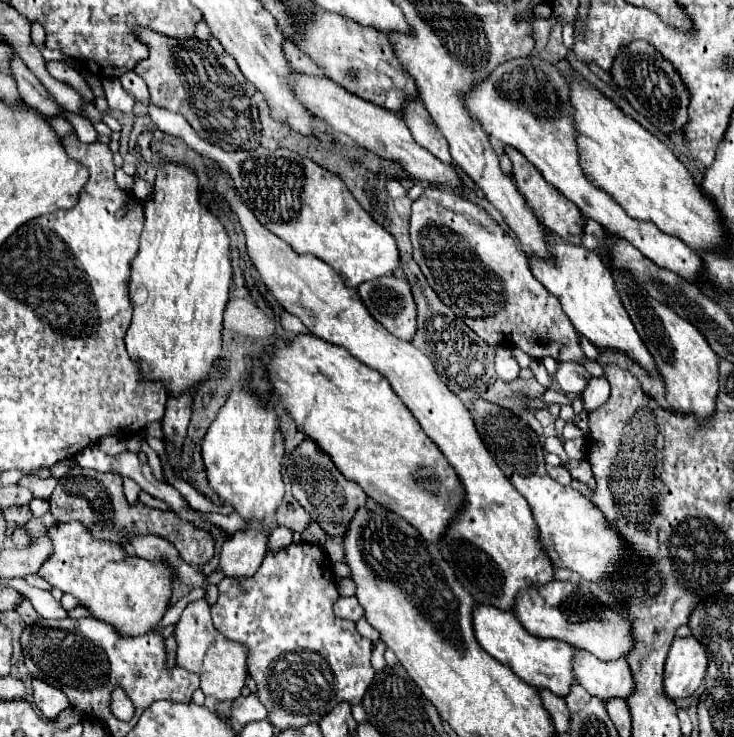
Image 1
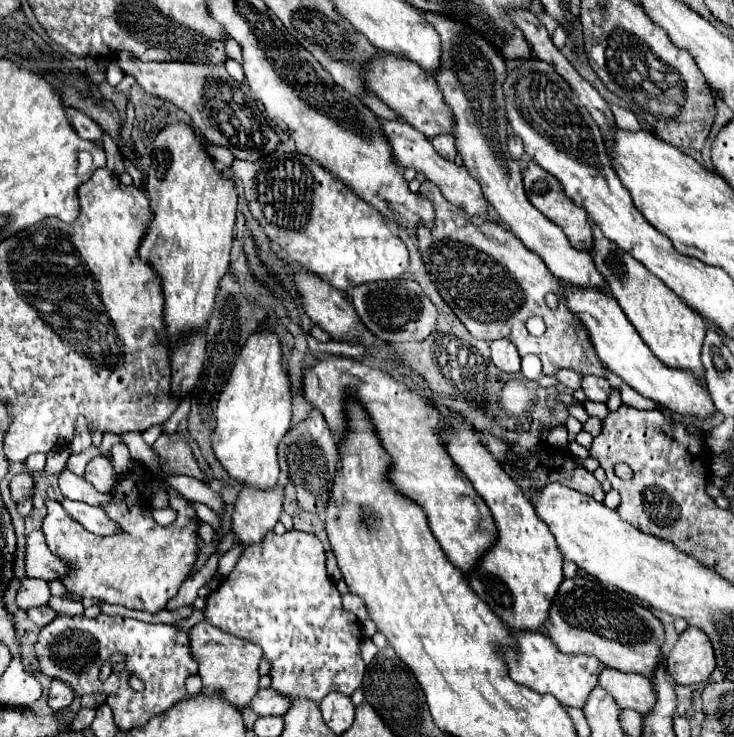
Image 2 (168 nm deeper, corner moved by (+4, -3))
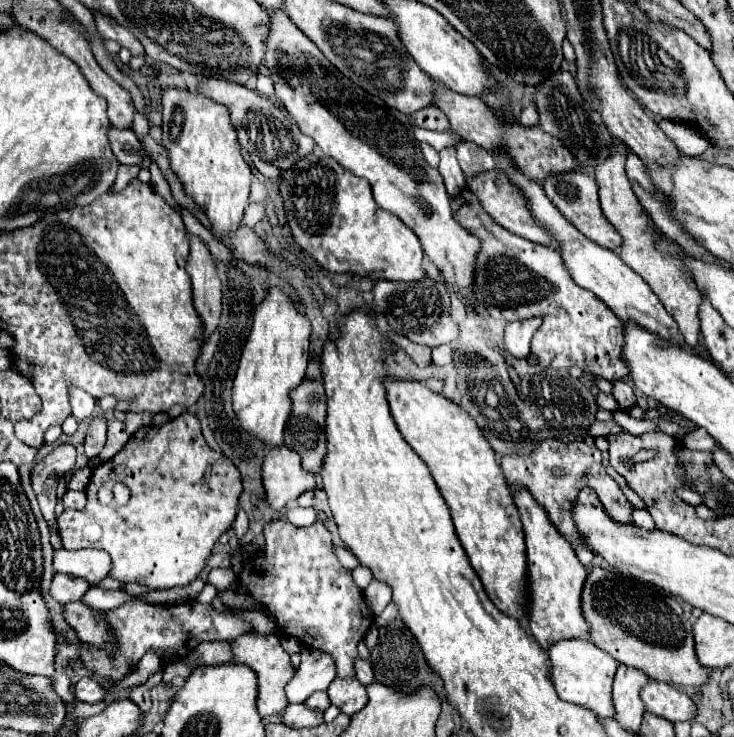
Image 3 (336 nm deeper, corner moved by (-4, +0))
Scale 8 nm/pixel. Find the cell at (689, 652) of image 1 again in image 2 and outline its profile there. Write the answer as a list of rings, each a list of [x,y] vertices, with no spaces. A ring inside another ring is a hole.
[[[688,627],[680,633],[666,665],[678,685],[704,683],[716,669],[716,657],[708,635],[700,627]]]

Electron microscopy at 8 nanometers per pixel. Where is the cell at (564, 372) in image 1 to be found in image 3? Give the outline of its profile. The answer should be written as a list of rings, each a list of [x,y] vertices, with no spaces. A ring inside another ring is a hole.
[[[618,380],[614,382],[614,390],[612,390],[612,396],[616,398],[616,402],[620,404],[620,408],[630,408],[636,404],[636,398],[634,398],[634,392],[632,392],[632,386],[624,380]]]

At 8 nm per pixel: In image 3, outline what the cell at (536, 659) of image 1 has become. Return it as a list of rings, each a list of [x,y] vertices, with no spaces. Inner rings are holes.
[[[560,640],[546,650],[550,660],[550,680],[558,692],[558,696],[566,702],[580,704],[600,718],[612,718],[612,680],[618,668],[618,662],[608,652],[594,646],[590,640]]]

